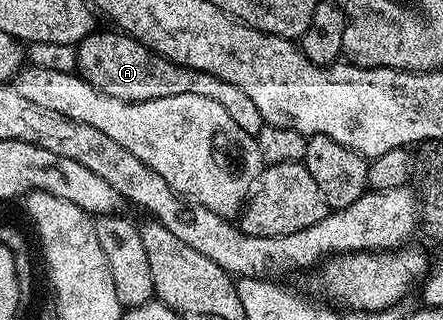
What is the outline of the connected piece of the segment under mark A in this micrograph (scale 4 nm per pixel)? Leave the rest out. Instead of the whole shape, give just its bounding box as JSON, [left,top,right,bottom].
[76,30,265,136]

